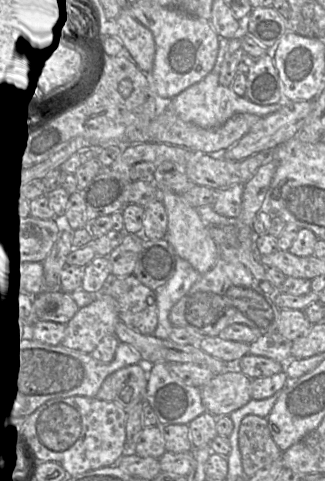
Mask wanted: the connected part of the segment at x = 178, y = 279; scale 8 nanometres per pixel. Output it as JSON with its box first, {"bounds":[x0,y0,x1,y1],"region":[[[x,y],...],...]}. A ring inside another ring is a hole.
{"bounds":[153,261,200,339],"region":[[[188,261],[179,263],[173,277],[163,286],[154,290],[158,308],[158,324],[153,335],[157,338],[167,339],[173,325],[169,320],[172,307],[186,295],[191,287],[199,280],[200,275]]]}

